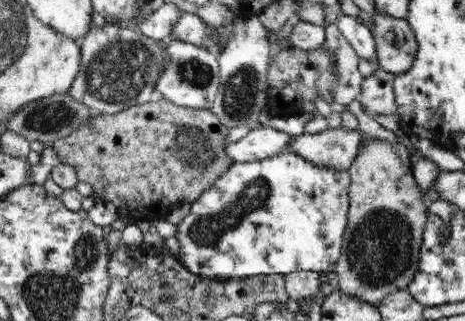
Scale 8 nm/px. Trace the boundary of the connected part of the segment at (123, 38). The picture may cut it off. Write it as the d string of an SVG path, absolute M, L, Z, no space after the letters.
M109 25L89 29L81 39L81 44L82 62L79 73L69 89L73 99L84 103L95 114L113 115L130 107L151 102L156 98L155 91L160 75L168 64L167 40L151 39L131 27Z

